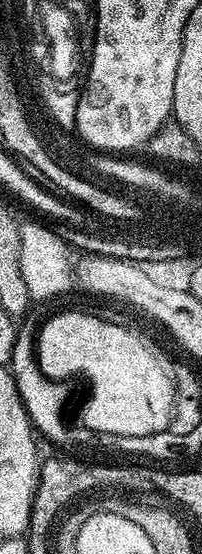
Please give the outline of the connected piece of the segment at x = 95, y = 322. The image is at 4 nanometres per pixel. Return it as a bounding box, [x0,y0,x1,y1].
[36,313,174,433]

